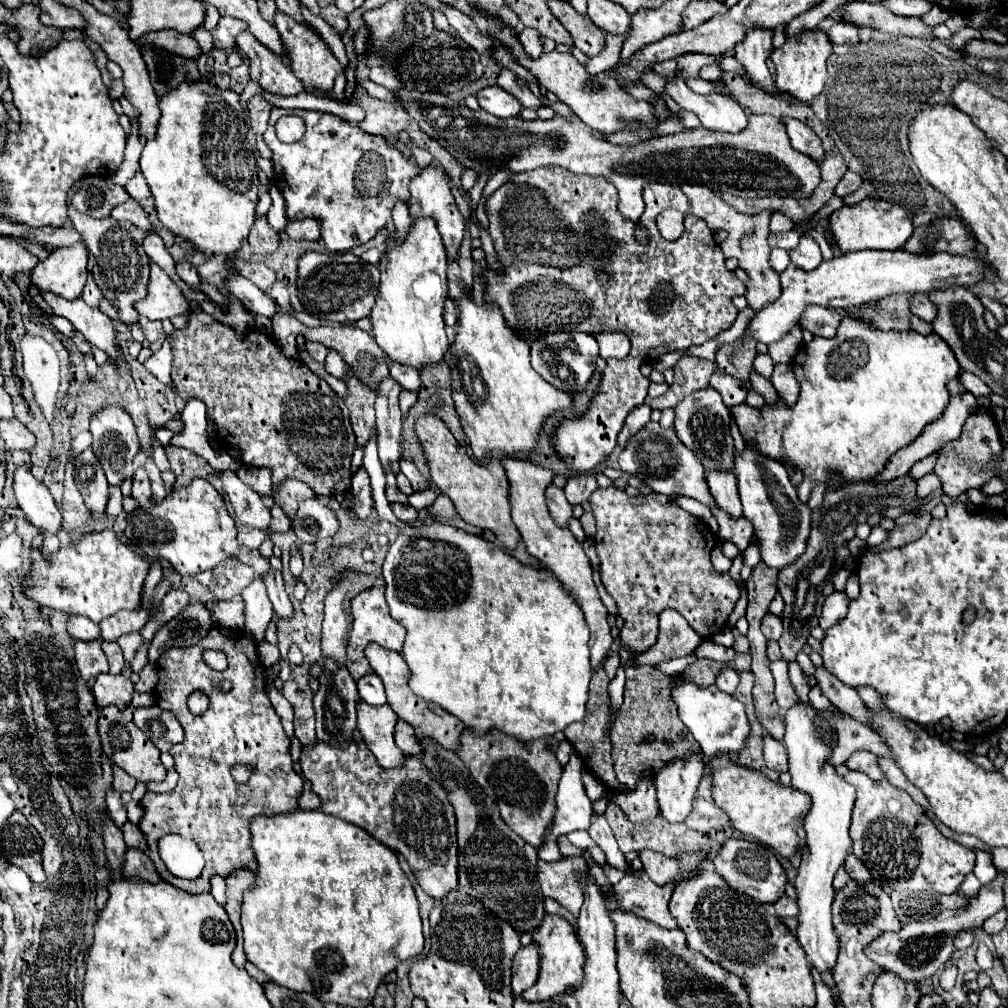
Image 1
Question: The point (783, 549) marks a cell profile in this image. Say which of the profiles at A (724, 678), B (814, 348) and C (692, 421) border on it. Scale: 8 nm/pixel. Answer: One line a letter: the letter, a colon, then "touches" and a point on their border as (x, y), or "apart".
A: apart
B: touches (769, 456)
C: touches (733, 462)

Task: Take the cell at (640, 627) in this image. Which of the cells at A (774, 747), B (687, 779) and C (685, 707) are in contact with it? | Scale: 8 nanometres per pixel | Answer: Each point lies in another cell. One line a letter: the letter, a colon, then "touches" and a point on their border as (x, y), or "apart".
A: apart
B: apart
C: apart

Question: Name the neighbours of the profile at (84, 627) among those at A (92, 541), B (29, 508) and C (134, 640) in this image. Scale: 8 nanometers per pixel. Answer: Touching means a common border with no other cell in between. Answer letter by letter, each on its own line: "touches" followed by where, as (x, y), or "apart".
A: touches (85, 616)
B: apart
C: apart

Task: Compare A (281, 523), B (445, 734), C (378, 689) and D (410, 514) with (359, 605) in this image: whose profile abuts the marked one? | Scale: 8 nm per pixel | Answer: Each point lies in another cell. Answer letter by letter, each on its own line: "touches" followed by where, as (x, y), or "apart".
A: apart
B: touches (381, 646)
C: touches (364, 674)
D: apart

